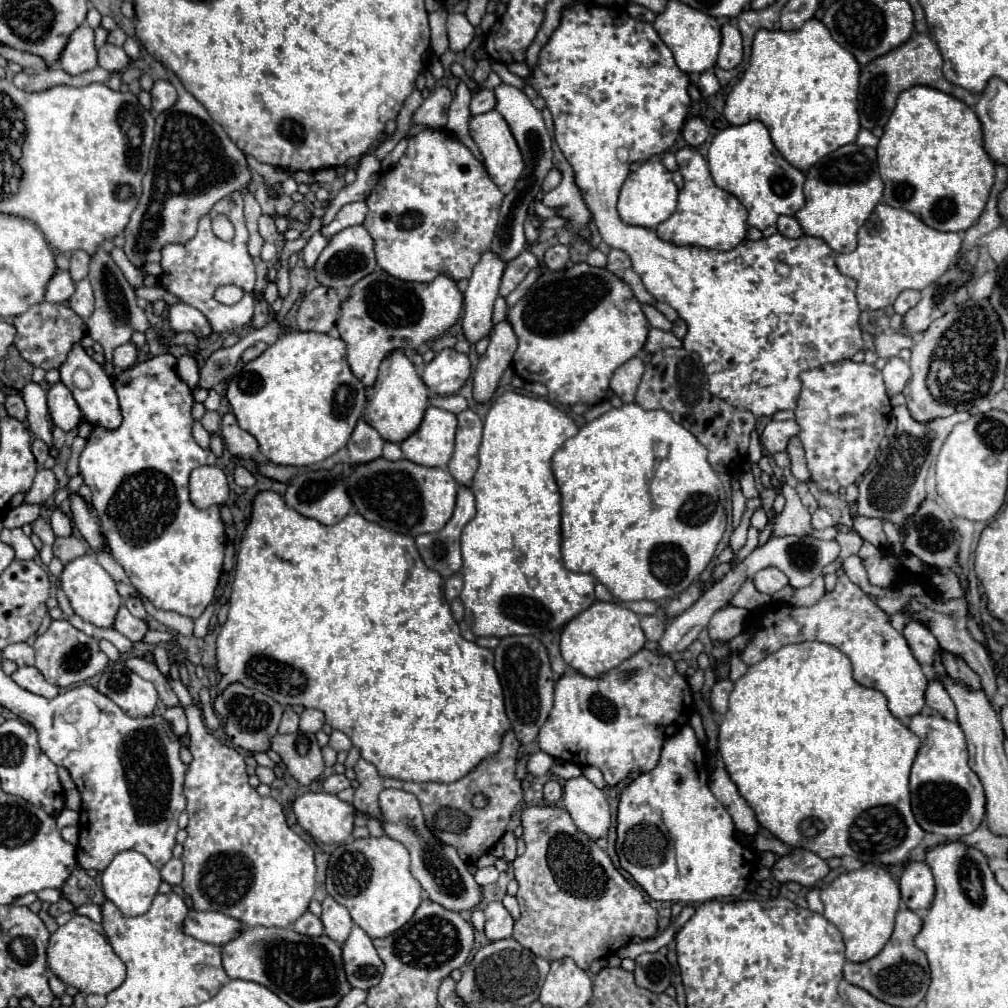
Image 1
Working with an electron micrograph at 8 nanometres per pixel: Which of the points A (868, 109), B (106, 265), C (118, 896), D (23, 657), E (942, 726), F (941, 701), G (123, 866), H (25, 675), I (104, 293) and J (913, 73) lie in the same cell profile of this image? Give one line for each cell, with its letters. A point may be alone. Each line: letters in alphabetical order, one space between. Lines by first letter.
A J
B I
C G
D
E
F
H

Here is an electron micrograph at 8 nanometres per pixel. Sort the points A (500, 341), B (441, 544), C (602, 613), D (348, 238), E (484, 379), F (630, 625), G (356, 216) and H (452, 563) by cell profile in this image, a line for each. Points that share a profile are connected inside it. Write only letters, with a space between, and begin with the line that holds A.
A E
B H
C F
D
G

